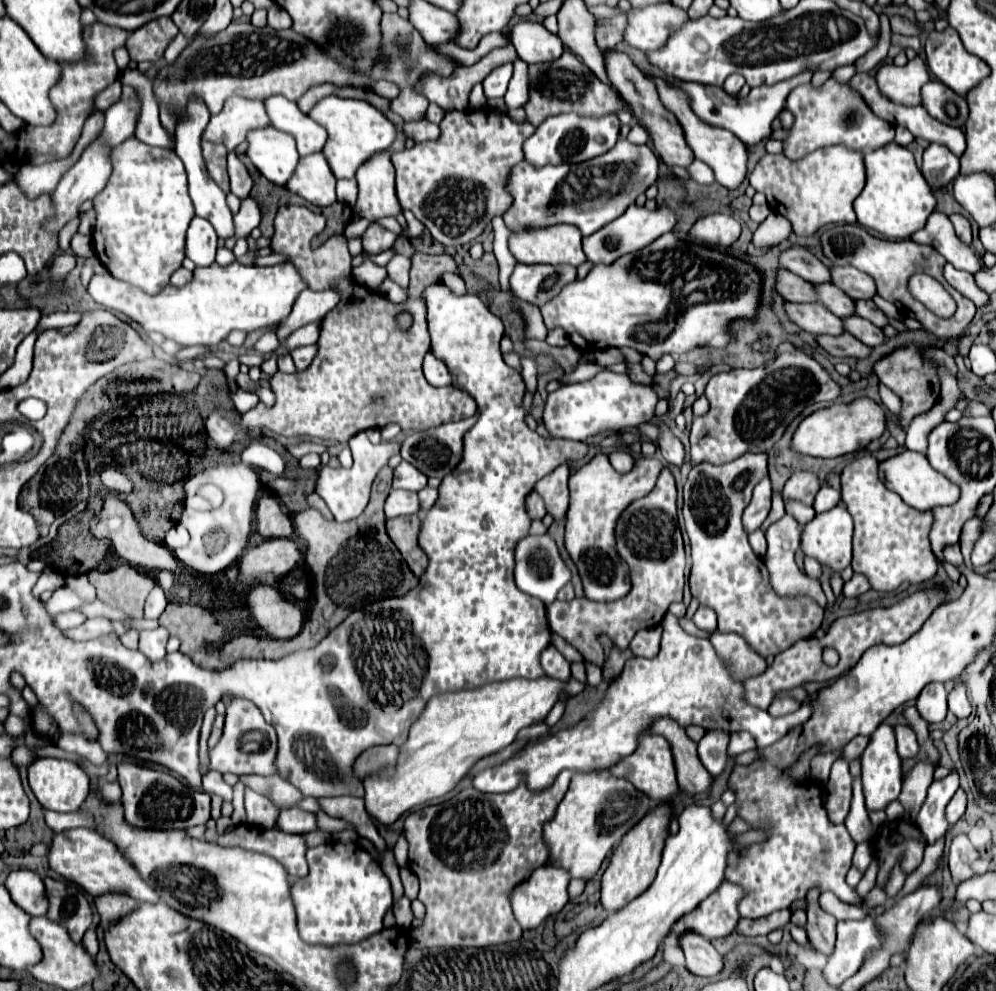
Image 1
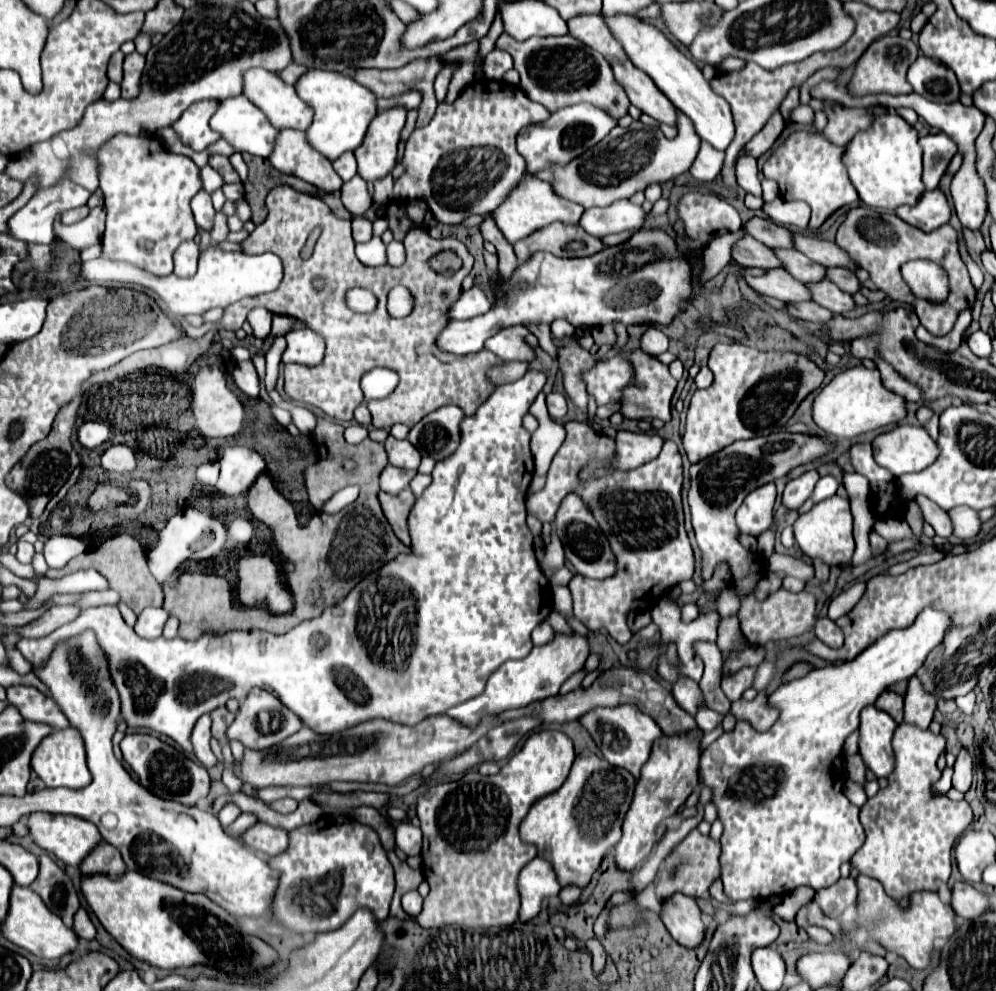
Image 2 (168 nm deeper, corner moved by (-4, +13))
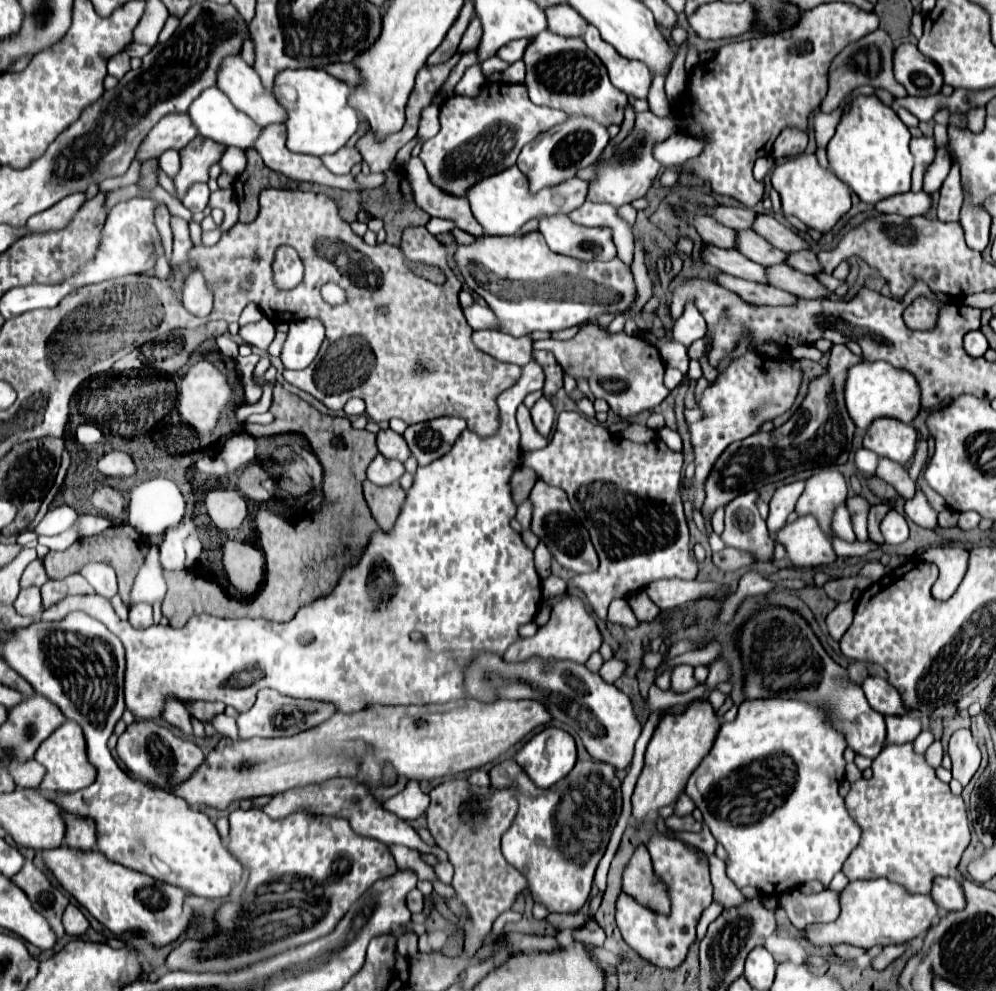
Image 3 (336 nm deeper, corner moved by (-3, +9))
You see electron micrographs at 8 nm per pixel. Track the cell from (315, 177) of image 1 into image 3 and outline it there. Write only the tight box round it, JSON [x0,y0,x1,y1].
[255,124,364,191]

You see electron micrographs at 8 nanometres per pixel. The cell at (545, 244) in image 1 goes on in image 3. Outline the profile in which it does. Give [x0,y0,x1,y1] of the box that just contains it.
[467,166,589,236]

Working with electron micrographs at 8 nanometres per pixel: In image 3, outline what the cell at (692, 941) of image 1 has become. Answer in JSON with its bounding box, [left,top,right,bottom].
[623,844,669,914]

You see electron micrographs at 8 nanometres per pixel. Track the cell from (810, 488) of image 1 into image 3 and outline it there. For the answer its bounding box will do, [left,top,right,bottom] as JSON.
[767,482,803,532]

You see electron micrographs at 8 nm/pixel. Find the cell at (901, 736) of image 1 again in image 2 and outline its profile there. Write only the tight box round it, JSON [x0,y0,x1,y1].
[874,692,904,724]

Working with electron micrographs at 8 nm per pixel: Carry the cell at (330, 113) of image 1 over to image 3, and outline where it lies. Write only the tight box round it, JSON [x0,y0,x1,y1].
[273,68,357,156]

